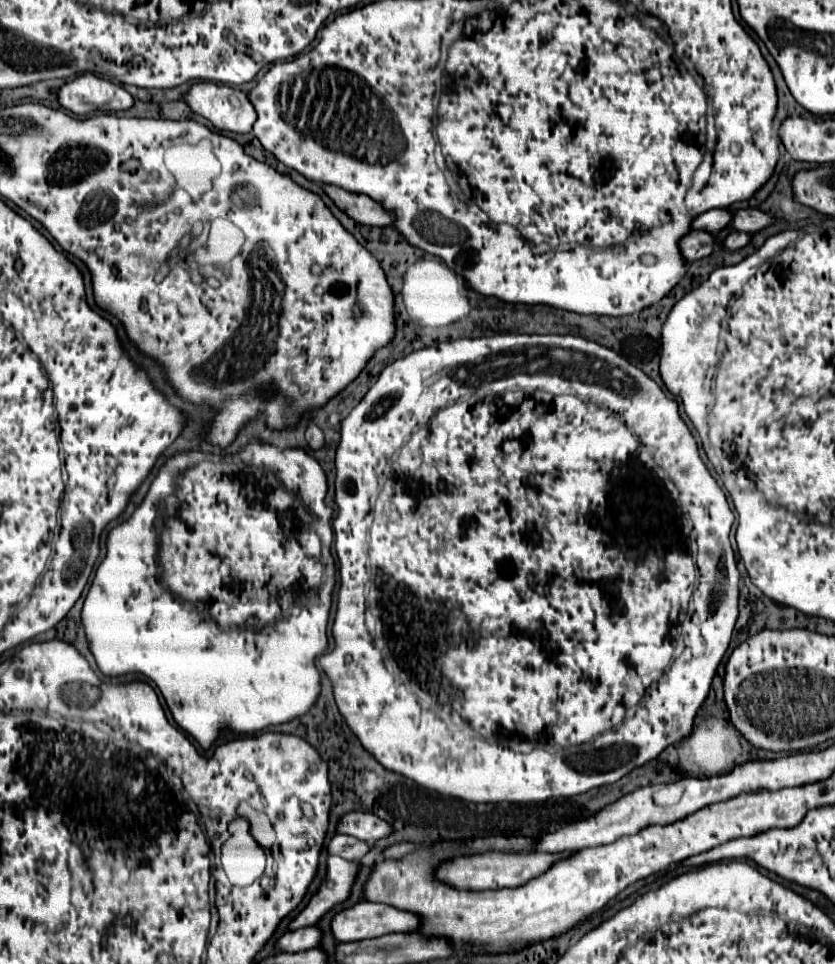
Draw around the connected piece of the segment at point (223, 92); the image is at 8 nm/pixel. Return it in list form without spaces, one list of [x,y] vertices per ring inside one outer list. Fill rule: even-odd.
[[[195,83],[183,95],[195,115],[205,117],[219,131],[249,133],[257,113],[247,95],[235,87],[219,83]]]

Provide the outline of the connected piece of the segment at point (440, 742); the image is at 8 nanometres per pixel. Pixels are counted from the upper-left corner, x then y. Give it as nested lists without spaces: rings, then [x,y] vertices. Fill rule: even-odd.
[[[493,335],[493,337],[481,337],[481,339],[457,339],[451,343],[439,343],[437,347],[425,347],[419,351],[413,351],[407,357],[401,357],[387,365],[381,375],[377,377],[375,385],[365,393],[361,403],[349,413],[349,417],[343,421],[341,429],[341,443],[337,447],[335,457],[337,467],[337,479],[335,479],[335,501],[337,501],[337,517],[333,521],[333,533],[335,533],[335,549],[339,555],[339,573],[341,573],[341,589],[337,599],[337,615],[333,623],[333,635],[335,635],[335,649],[327,655],[323,653],[319,657],[319,665],[325,669],[333,683],[333,693],[337,707],[341,715],[345,717],[347,725],[355,731],[355,735],[361,739],[361,745],[375,755],[375,759],[395,771],[401,773],[419,785],[433,789],[441,795],[451,795],[457,799],[473,801],[473,803],[537,803],[547,801],[553,797],[571,797],[585,793],[593,787],[609,785],[619,781],[623,775],[633,771],[635,767],[645,765],[647,761],[655,759],[665,747],[673,745],[675,741],[683,739],[691,733],[693,717],[701,703],[705,701],[711,681],[715,677],[717,665],[723,659],[723,653],[729,647],[733,625],[737,621],[739,609],[739,571],[735,565],[733,549],[729,543],[729,531],[733,525],[733,513],[727,505],[727,499],[721,491],[721,487],[715,483],[711,473],[707,471],[705,463],[701,461],[697,453],[695,437],[691,435],[689,427],[679,415],[677,401],[667,397],[663,389],[651,381],[641,369],[633,367],[629,361],[625,361],[615,351],[597,345],[593,341],[587,341],[583,337],[573,335]],[[367,605],[375,607],[375,619],[379,623],[377,633],[373,635],[365,621]],[[677,639],[683,639],[683,651],[673,659]],[[439,663],[441,675],[445,683],[427,683],[427,665]]]

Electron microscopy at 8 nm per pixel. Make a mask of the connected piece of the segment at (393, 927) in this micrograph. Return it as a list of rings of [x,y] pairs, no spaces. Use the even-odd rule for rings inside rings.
[[[357,903],[333,915],[331,933],[337,943],[361,941],[387,933],[415,931],[417,917],[381,903]]]

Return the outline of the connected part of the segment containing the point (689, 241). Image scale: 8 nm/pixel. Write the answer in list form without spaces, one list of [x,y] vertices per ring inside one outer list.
[[[689,231],[679,241],[679,249],[681,249],[683,259],[685,261],[695,261],[695,259],[711,255],[713,241],[715,241],[715,237],[707,231]]]

